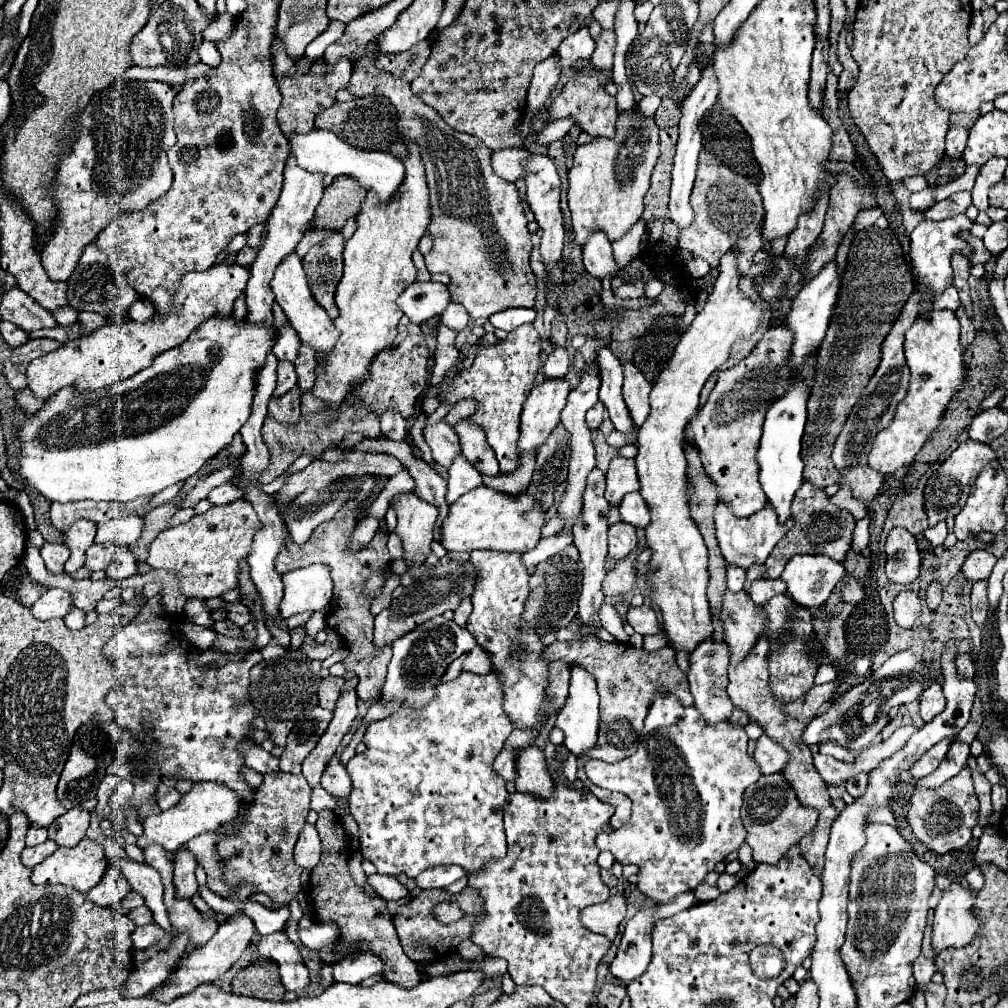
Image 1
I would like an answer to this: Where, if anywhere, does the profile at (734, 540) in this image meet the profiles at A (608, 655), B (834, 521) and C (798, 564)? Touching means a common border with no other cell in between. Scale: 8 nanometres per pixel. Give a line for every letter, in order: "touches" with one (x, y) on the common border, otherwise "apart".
A: apart
B: touches (781, 538)
C: apart

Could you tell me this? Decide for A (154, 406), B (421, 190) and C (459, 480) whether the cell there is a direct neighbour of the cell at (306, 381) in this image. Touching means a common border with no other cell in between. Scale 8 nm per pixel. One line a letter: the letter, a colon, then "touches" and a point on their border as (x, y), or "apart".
A: apart
B: touches (316, 375)
C: apart

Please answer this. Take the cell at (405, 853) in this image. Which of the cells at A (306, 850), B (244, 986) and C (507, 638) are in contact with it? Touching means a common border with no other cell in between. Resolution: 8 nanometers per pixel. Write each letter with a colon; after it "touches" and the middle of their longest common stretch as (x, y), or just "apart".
A: apart
B: apart
C: touches (502, 700)

